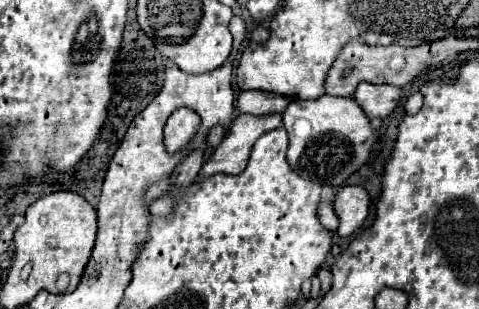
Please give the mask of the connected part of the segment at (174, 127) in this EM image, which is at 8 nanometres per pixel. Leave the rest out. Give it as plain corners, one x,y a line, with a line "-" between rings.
187,107
177,109
165,125
165,147
169,149
169,153
175,153
177,149
181,149
181,145
187,145
195,135
197,125
199,125
197,113
193,113

